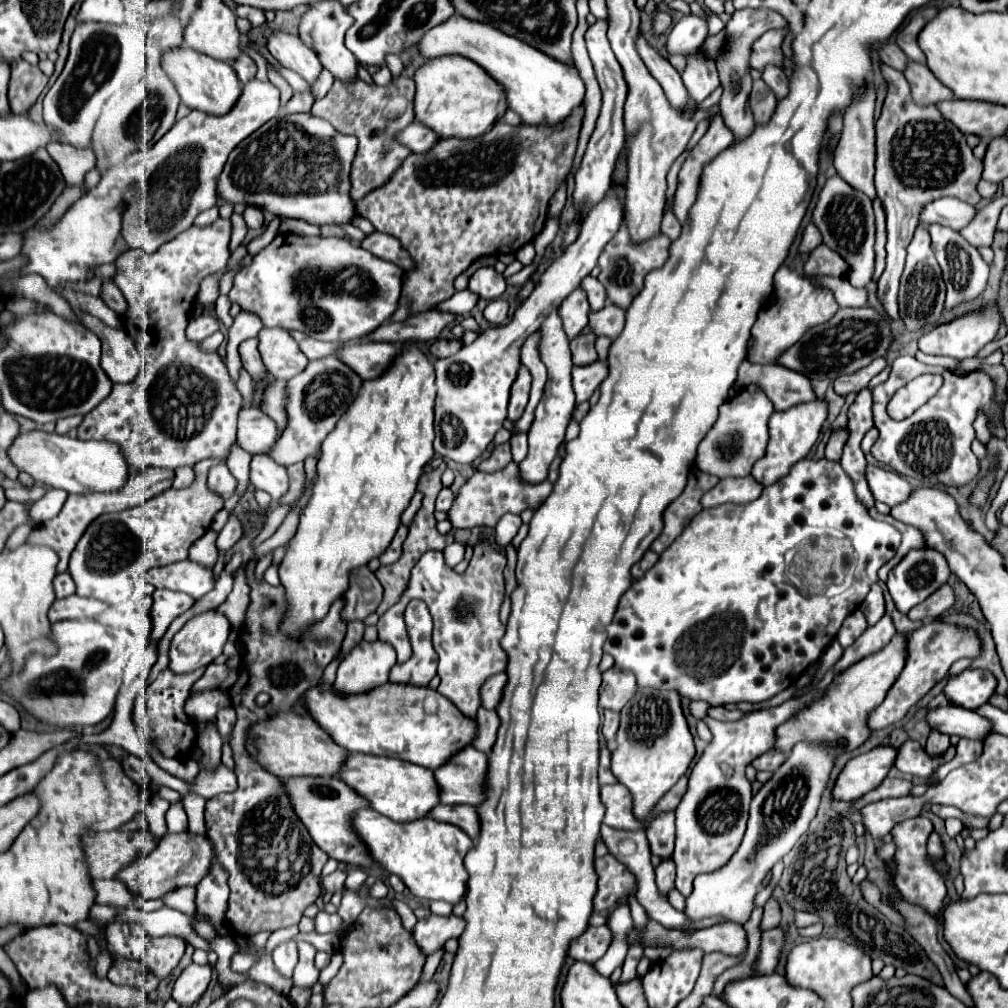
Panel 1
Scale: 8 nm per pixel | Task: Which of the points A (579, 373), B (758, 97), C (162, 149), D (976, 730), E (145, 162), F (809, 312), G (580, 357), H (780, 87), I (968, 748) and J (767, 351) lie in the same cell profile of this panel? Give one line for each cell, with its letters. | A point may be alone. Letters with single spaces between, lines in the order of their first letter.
A
B
C E
D
F J
G
H
I

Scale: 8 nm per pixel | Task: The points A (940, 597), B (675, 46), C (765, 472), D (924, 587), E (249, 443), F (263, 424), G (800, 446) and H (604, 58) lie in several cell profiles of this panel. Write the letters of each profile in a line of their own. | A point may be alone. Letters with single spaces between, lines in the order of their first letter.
A
B
C G
D
E F
H

